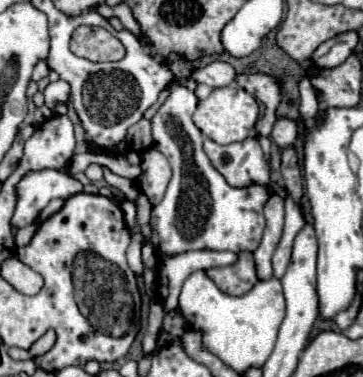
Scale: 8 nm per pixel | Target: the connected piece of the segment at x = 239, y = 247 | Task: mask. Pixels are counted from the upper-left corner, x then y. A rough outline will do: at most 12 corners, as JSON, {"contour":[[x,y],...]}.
{"contour":[[169,84],[153,146],[173,178],[153,244],[255,250],[271,186],[229,186],[203,152],[195,92]]}

